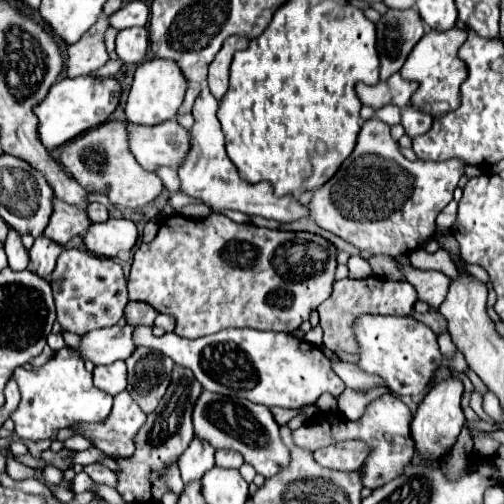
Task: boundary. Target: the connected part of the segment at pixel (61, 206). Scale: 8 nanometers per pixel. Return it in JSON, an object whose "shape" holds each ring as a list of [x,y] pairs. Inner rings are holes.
{"shape":[[[54,199],[54,213],[50,217],[48,227],[44,229],[44,235],[48,239],[54,239],[54,243],[58,245],[66,245],[72,237],[82,235],[88,227],[90,219],[82,209]]]}

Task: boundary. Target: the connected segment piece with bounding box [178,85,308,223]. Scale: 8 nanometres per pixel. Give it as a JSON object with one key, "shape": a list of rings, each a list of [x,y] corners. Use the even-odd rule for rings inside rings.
{"shape":[[[204,85],[202,93],[198,95],[192,115],[194,115],[194,125],[190,129],[190,151],[186,153],[184,161],[178,167],[178,177],[180,177],[180,191],[186,193],[192,199],[202,201],[208,205],[214,213],[222,213],[226,209],[230,211],[240,211],[246,215],[258,215],[264,219],[276,219],[282,223],[296,221],[300,217],[308,217],[308,207],[300,205],[294,197],[276,197],[270,183],[258,183],[258,185],[248,185],[240,181],[240,175],[234,167],[234,163],[228,159],[226,149],[224,149],[224,133],[220,129],[220,121],[216,117],[218,109],[218,99],[208,91]]]}

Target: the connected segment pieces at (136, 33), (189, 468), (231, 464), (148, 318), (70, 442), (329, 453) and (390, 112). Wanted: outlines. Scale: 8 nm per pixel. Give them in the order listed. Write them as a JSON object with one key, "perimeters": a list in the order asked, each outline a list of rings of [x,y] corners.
{"perimeters":[[[[144,27],[122,29],[116,37],[116,53],[124,63],[138,63],[148,53],[148,31]]],[[[194,439],[190,447],[182,453],[178,467],[184,483],[202,481],[204,473],[210,471],[210,467],[214,467],[214,449],[208,443]]],[[[216,451],[216,467],[238,469],[242,463],[244,463],[244,459],[236,451]]],[[[130,301],[124,309],[124,317],[130,325],[138,327],[138,325],[154,325],[156,319],[156,311],[154,307],[150,307],[148,303],[140,303],[140,301]]],[[[75,435],[64,441],[64,448],[71,451],[84,451],[92,447],[91,443],[81,435]]],[[[342,441],[328,447],[314,451],[314,461],[322,467],[340,469],[340,471],[354,471],[360,469],[368,455],[368,447],[360,441]]],[[[386,105],[386,107],[380,107],[376,111],[376,117],[380,121],[386,121],[388,125],[396,125],[400,123],[400,107],[398,105]]]]}

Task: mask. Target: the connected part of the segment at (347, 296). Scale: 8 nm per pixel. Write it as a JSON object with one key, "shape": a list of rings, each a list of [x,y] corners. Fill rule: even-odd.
{"shape":[[[366,277],[366,279],[342,279],[334,281],[330,297],[320,303],[318,315],[320,315],[320,327],[324,331],[324,347],[332,351],[356,351],[354,335],[352,335],[352,321],[362,313],[378,313],[378,315],[408,315],[412,311],[412,305],[416,301],[416,291],[408,281],[388,281],[378,277]]]}

